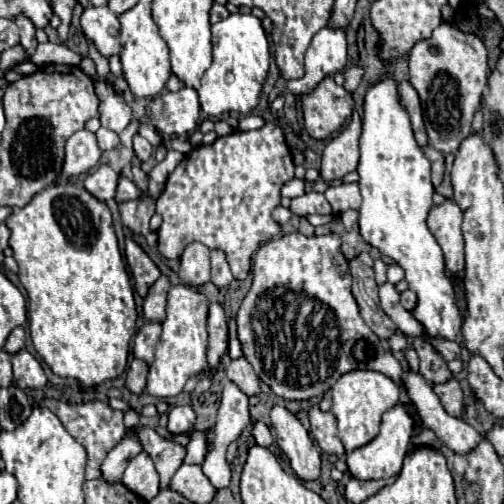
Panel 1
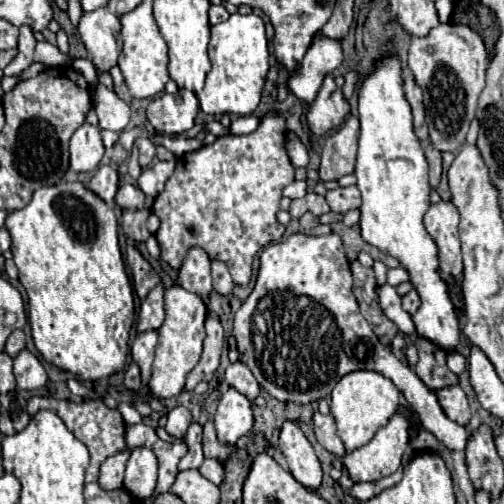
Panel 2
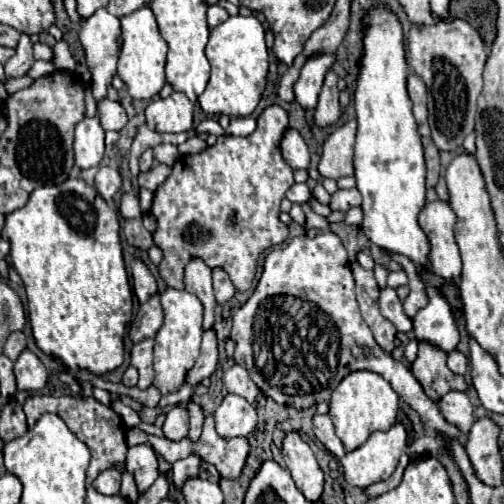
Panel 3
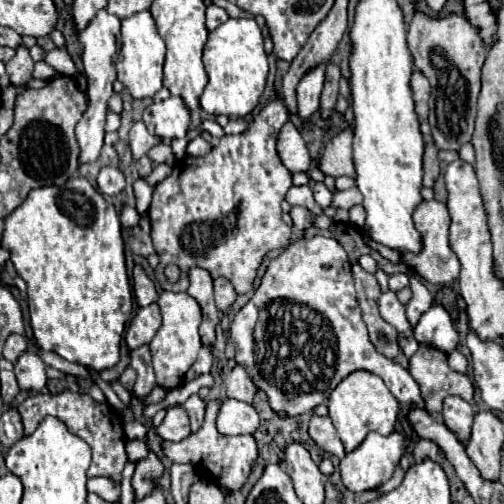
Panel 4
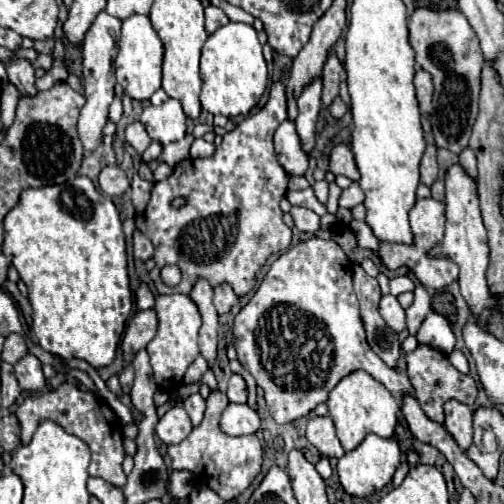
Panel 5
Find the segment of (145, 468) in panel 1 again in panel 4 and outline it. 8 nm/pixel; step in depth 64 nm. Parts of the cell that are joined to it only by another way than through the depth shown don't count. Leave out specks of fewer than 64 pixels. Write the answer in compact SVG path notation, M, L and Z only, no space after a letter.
M128 440L126 442L126 454L128 454L128 460L130 462L142 460L144 458L144 452L148 452L148 450L144 448L144 442L142 440Z

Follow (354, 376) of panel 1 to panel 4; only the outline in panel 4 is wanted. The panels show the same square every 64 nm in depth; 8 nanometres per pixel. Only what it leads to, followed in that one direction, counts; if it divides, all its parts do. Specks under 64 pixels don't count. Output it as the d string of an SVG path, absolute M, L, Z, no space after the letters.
M358 370L346 376L330 394L328 398L330 418L338 430L338 436L346 448L346 452L352 452L358 448L358 444L366 438L368 432L378 432L382 436L388 436L394 430L396 418L398 418L398 400L390 394L386 384L372 372Z

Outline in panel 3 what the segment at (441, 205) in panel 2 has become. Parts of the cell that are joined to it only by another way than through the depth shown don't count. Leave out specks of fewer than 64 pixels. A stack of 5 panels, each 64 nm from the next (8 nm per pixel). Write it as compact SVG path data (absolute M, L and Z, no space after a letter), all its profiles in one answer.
M442 200L428 202L418 214L418 224L430 242L426 270L444 280L458 278L462 272L462 262L454 240L456 214L452 208Z

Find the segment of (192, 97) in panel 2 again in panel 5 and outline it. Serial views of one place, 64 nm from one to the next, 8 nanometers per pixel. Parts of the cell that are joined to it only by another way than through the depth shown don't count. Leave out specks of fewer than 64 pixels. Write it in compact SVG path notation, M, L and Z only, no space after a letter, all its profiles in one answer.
M166 100L162 106L148 106L140 114L140 122L148 136L158 144L182 140L186 134L186 116L178 100Z

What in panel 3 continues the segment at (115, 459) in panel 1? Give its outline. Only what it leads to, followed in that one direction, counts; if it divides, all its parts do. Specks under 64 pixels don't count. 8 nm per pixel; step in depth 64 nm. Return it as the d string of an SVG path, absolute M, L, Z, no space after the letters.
M108 470L108 472L102 472L90 486L94 490L98 490L100 494L106 494L106 496L114 496L120 492L120 476L122 476L122 470Z

